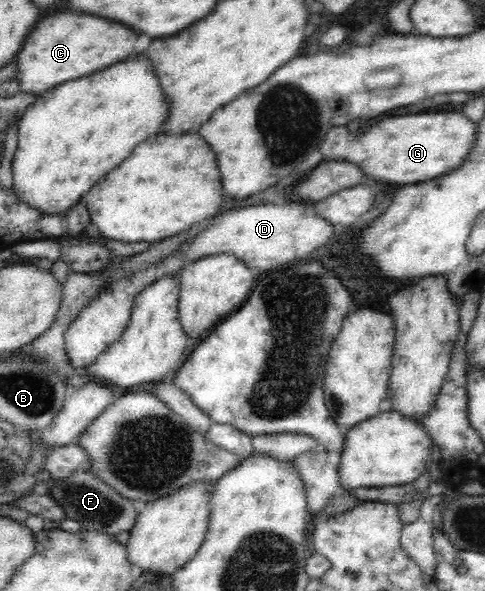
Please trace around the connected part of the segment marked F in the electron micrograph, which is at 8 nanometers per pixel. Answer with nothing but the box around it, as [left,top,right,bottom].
[44,469,139,535]

